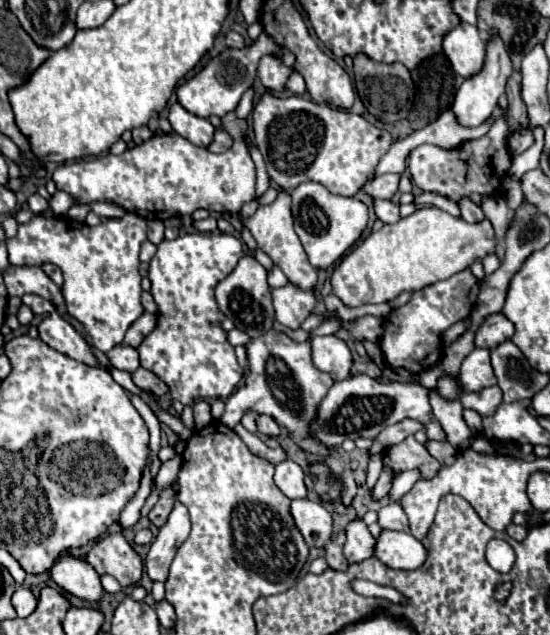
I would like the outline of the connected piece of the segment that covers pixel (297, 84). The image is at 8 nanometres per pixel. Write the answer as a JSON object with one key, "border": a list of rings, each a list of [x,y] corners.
{"border":[[[294,72],[294,74],[290,76],[290,80],[288,80],[288,90],[294,92],[294,94],[304,94],[304,92],[306,92],[304,78],[302,78],[298,72]]]}

